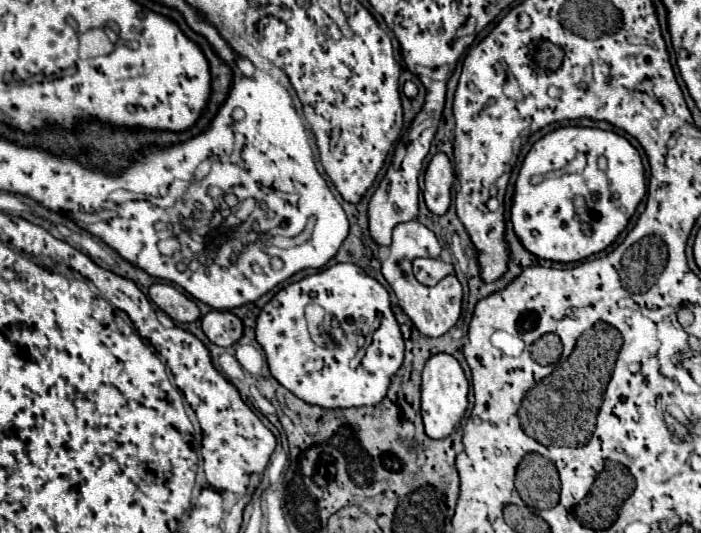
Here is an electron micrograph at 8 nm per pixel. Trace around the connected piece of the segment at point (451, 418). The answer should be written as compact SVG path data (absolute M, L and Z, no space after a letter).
M438 353L430 357L422 371L422 420L424 431L430 439L444 439L454 431L454 427L460 423L466 411L468 405L466 397L468 397L468 379L460 363L448 353Z

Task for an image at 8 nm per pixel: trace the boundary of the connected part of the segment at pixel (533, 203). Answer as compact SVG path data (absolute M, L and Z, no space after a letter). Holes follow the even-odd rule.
M560 127L550 131L544 139L534 143L532 151L522 163L516 179L514 205L510 211L514 231L522 245L536 257L572 263L586 259L588 255L604 251L628 225L638 203L646 196L646 177L638 151L620 135L594 127ZM576 153L588 155L588 163L580 175L558 171L534 185L534 175L546 175L556 169L564 169ZM598 157L608 159L606 177L598 169ZM574 193L588 199L588 213L578 215L572 205Z

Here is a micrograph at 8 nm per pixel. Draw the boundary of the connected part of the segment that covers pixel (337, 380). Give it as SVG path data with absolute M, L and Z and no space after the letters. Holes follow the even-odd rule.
M352 263L332 265L328 269L322 269L314 275L304 277L302 281L290 283L280 293L276 293L274 299L262 307L256 319L256 341L262 345L268 367L272 375L278 379L278 383L290 389L302 401L308 401L312 405L320 405L326 409L346 409L346 407L380 403L386 397L390 379L400 369L404 359L404 339L400 333L400 325L390 305L376 309L376 305L380 305L380 297L388 297L388 291L376 279L372 279L370 275L366 275L360 267ZM308 303L318 303L326 311L324 325L332 329L332 341L328 341L324 347L318 347L308 337L306 319L304 319L304 307ZM332 321L336 321L338 325L332 327ZM370 335L372 335L372 341L366 347L366 341Z

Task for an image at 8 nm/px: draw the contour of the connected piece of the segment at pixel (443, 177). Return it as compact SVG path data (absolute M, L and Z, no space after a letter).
M436 153L424 177L424 201L434 215L444 215L450 207L450 189L454 183L454 167L446 153Z

